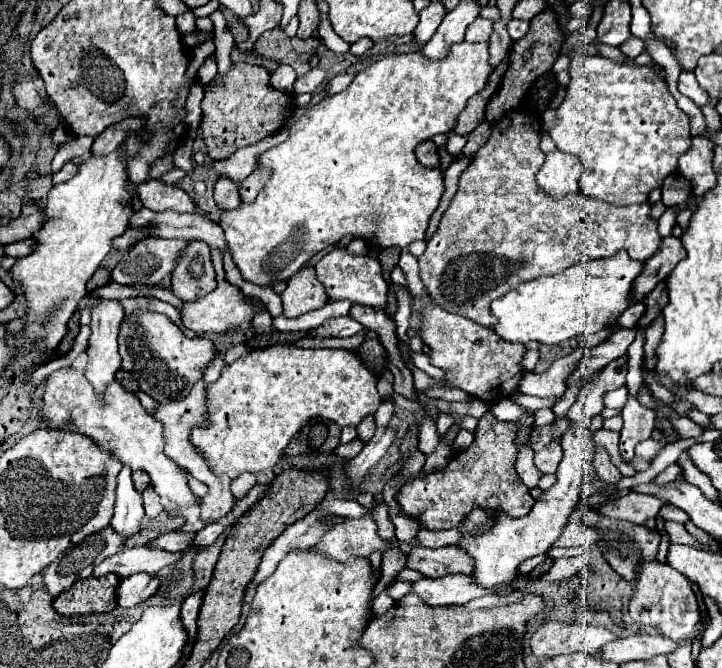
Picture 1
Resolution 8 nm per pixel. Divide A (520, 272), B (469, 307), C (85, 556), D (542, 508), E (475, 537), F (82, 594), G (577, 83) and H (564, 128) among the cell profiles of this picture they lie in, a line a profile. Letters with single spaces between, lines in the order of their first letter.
A B
C
D E
F
G H

